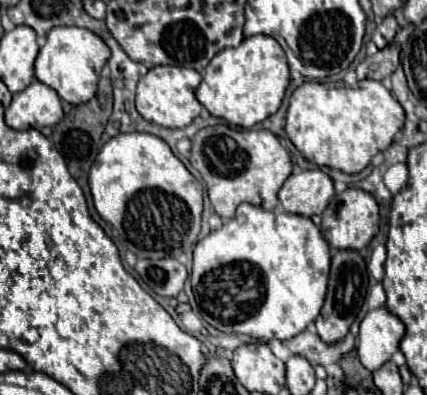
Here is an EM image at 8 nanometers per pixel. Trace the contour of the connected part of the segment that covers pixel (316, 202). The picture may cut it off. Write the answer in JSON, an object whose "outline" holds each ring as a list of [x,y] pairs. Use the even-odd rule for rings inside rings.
{"outline":[[[304,170],[292,174],[278,192],[284,212],[300,216],[322,214],[332,196],[332,180],[322,170]]]}

